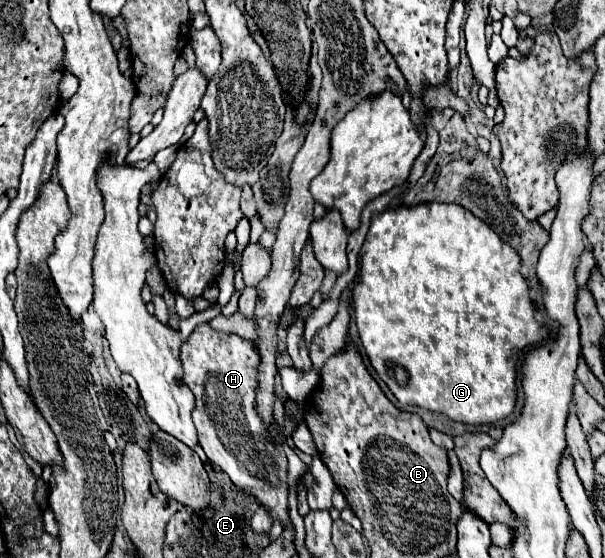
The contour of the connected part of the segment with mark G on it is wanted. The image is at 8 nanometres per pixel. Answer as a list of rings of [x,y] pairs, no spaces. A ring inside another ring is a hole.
[[[421,204],[421,206],[397,206],[387,208],[381,214],[371,218],[371,228],[367,232],[361,256],[361,282],[353,290],[353,308],[355,308],[355,324],[359,328],[361,342],[371,360],[371,366],[379,374],[379,378],[389,386],[399,404],[415,404],[427,408],[431,412],[441,412],[455,422],[463,424],[495,424],[507,418],[515,410],[517,400],[517,362],[521,352],[529,346],[547,338],[547,328],[535,320],[535,306],[529,298],[529,284],[525,276],[519,272],[521,256],[505,244],[485,222],[477,216],[469,214],[469,210],[457,204]]]

